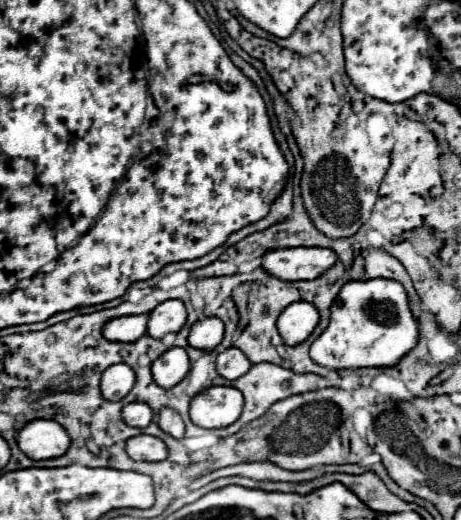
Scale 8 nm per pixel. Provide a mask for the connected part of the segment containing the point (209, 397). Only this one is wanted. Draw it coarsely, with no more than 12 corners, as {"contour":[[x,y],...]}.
{"contour":[[210,387],[190,403],[198,427],[232,425],[244,407],[234,387]]}

